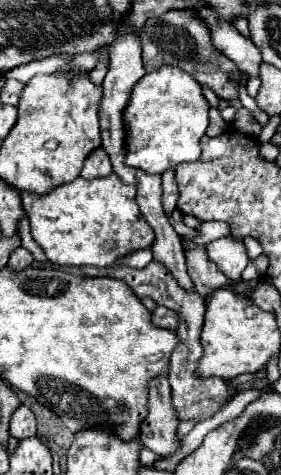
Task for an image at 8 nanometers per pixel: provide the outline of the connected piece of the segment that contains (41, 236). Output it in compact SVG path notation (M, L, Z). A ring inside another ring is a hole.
M115 173L105 179L83 179L77 177L71 183L55 187L47 195L21 195L23 209L31 223L31 235L37 245L45 251L47 259L59 265L93 265L93 267L109 267L117 257L137 251L141 247L151 247L153 229L141 217L141 211L135 203L135 187L121 183Z

